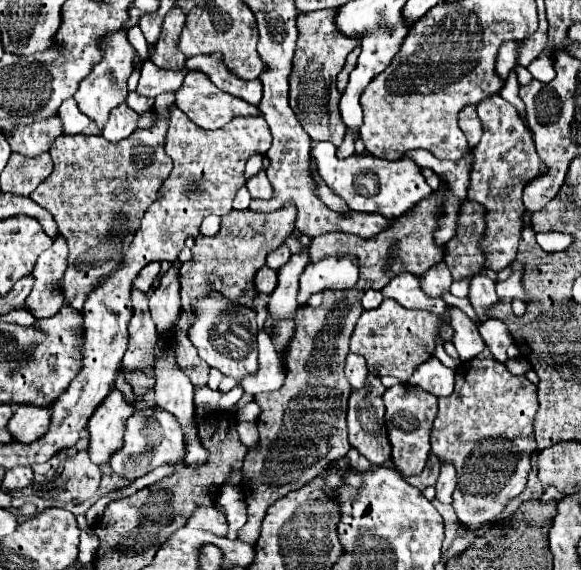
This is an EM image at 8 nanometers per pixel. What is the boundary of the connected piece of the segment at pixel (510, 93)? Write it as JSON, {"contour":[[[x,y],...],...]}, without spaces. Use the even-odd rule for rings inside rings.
{"contour":[[[510,71],[510,77],[508,77],[508,85],[506,85],[506,89],[500,93],[508,103],[512,103],[514,105],[514,109],[518,111],[518,115],[520,115],[520,119],[522,119],[522,123],[526,125],[526,129],[530,129],[528,127],[528,123],[526,123],[526,107],[524,107],[524,103],[522,103],[522,99],[518,97],[518,79],[516,79],[516,75],[514,75],[514,71]]]}

